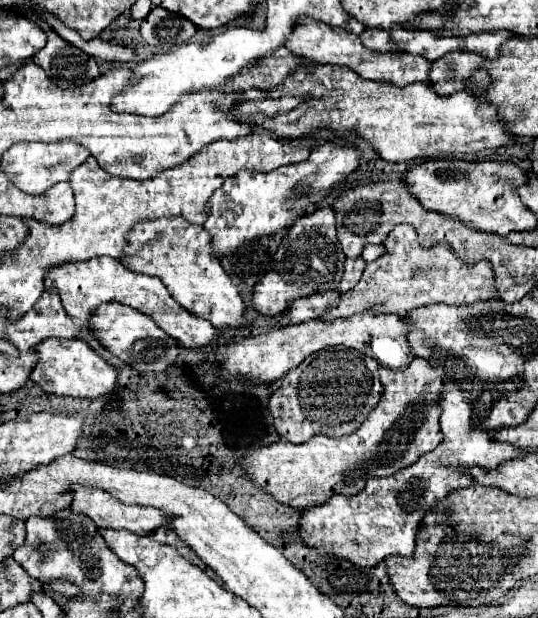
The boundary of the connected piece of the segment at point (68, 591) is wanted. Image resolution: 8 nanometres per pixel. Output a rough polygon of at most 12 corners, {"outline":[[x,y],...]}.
{"outline":[[54,581],[50,585],[56,593],[66,599],[82,595],[78,585],[70,581]]}

